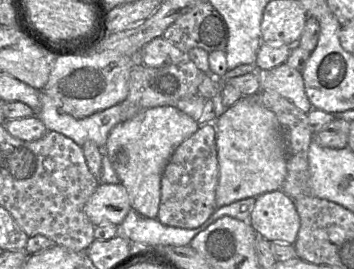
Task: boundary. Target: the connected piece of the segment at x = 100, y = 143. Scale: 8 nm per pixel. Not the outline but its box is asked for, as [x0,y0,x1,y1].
[35,92,123,150]

